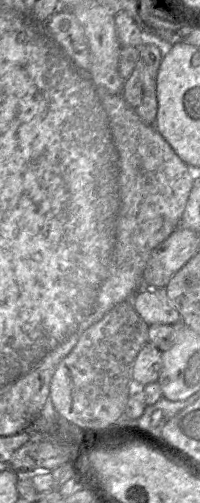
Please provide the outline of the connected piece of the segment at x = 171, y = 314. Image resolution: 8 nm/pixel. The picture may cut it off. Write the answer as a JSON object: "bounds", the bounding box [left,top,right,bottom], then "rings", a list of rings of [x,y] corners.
{"bounds":[132,288,182,326],"rings":[[[165,288],[138,291],[132,301],[137,313],[149,326],[177,325],[182,322],[181,315],[169,299]]]}

